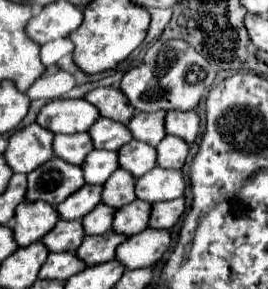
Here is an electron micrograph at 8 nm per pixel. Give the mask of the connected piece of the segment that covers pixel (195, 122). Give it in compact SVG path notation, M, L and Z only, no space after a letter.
M196 109L190 111L168 111L166 133L182 137L186 143L194 143L200 133L200 115Z

